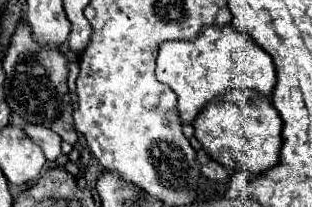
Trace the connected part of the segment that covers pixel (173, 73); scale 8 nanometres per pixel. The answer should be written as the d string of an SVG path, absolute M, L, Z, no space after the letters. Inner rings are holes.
M230 24L222 28L204 28L196 40L164 42L156 60L156 76L168 84L178 96L178 112L184 124L194 124L200 110L224 92L234 88L252 88L264 96L276 86L276 68L272 58L246 34L234 30Z

